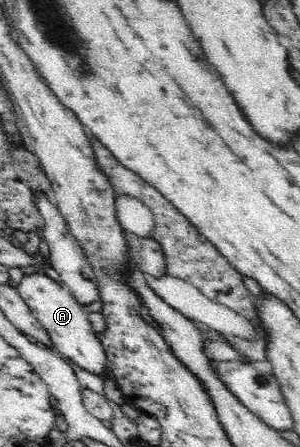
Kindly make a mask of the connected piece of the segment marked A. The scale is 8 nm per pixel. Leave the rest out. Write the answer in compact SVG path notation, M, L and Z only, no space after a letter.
M43 272L27 274L19 283L18 292L50 335L51 345L58 354L68 358L69 363L77 363L81 369L106 378L108 371L105 348L101 345L101 340L97 339L97 332L89 320L89 314L83 311L83 306L70 291Z

